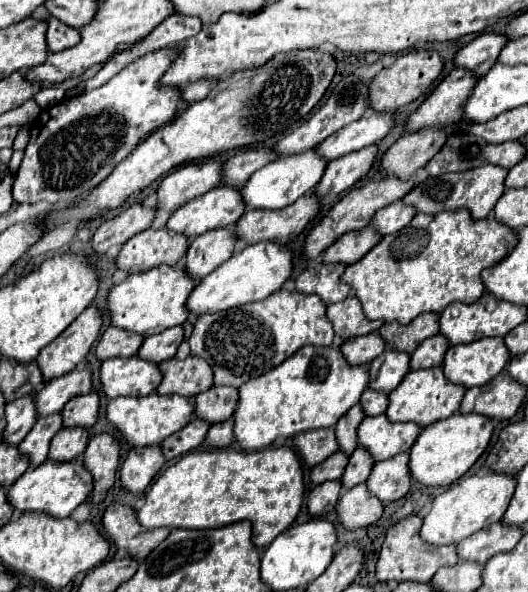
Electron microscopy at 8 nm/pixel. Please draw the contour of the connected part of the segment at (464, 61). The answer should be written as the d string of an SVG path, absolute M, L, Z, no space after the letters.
M483 33L457 53L455 65L471 69L477 77L483 77L497 63L507 41L509 37L505 33Z

